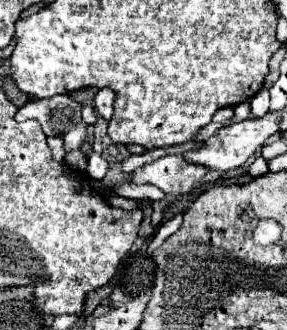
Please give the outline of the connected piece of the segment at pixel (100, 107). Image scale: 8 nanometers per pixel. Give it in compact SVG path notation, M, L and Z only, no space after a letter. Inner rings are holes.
M104 88L100 90L96 96L94 96L94 108L96 112L104 118L104 120L110 120L112 118L112 112L114 112L114 92Z

